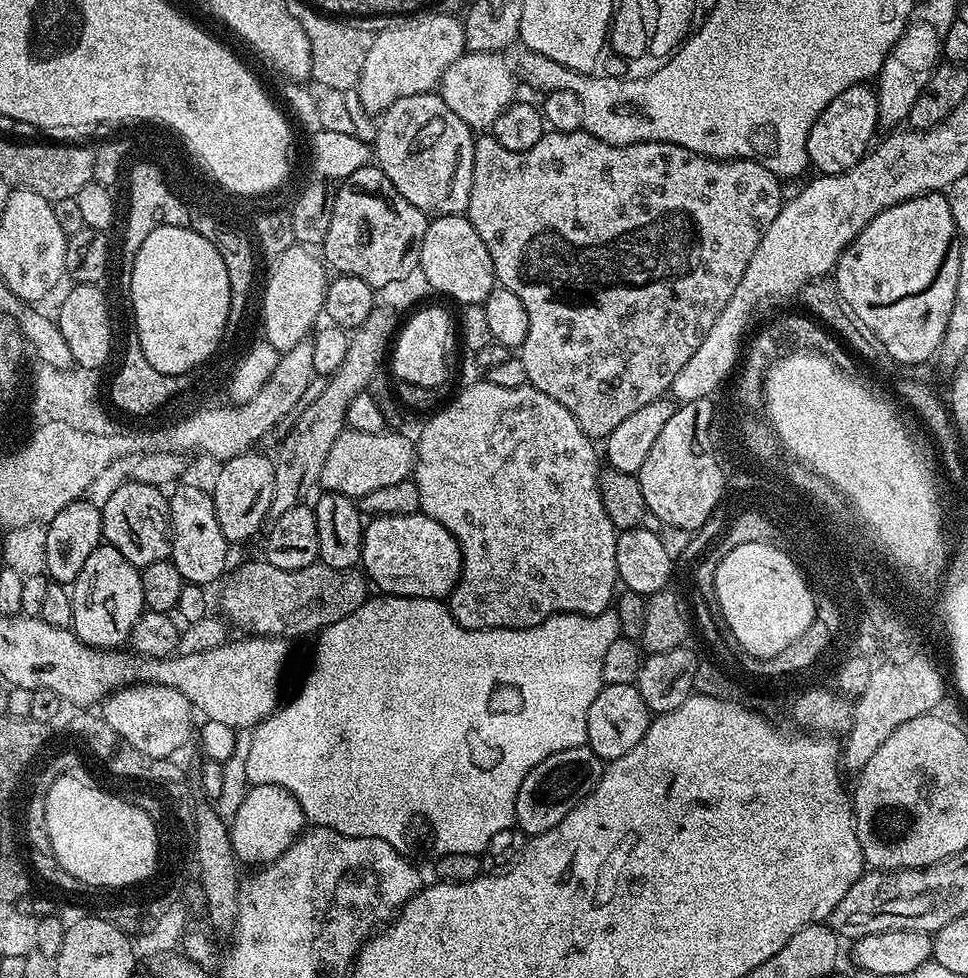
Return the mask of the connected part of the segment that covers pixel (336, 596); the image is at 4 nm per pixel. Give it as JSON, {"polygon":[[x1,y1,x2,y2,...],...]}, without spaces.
{"polygon":[[257,558,230,576,223,581,220,608,225,613,220,612,233,625,236,623,238,627,245,628,248,634,311,637,334,622,342,622,346,614,354,614,354,610,370,598,370,584,363,571,356,568,338,570,319,562,302,570,278,570,278,566]]}

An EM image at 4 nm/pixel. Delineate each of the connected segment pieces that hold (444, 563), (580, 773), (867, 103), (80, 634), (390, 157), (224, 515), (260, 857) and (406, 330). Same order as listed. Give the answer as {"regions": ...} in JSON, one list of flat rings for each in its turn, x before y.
{"regions":[[[423,514,371,517,364,525,360,559,367,579,389,596,444,598,460,579,458,542,446,526]],[[587,746,550,754,538,762,538,766,531,768,526,778,522,778,522,786,518,786,515,827,520,827,525,837,531,838,558,826,558,822,562,822,562,818,566,818,574,806,578,806,593,792,597,782,604,777,605,767,605,761]],[[856,84,838,94,838,98,834,98,834,102,822,110,808,135,808,159,811,167,817,168,815,171,825,176,853,168,869,151,873,143,872,135,878,132,878,118,876,94,868,84]],[[104,542,86,558,86,566,78,578,70,585,74,618,71,629,76,637,91,648,116,650,129,643,132,628,145,612,142,598,142,578,140,569,135,568,117,548]],[[433,91,398,98,381,120,374,158,398,192,427,216,463,215,473,185,474,130]],[[251,450,238,454,234,458,223,461,219,465,220,473,216,476,216,481,210,484,214,510,218,514,218,526,222,526,222,534,228,539,229,545,236,546,243,540,248,540,260,528,260,523,264,519,269,519,272,511,272,499,274,498,274,470,276,465,271,455,263,456,259,450]],[[253,784,242,806,230,817,232,849,241,865,263,866,277,860,305,831,306,821,300,803,277,784]],[[424,308,421,310,421,312,413,311,411,315,407,317,403,321,402,327,397,331,395,337,394,337,394,343,391,345,390,348,390,364,392,360,392,372,397,381,400,382,408,382,413,383,414,386,420,386,420,387,426,387,426,388,440,388,441,386,444,386,444,383,448,380,448,351,452,348,452,336,454,340,454,320,452,317,452,320,450,317,448,317,448,312,444,308]]]}

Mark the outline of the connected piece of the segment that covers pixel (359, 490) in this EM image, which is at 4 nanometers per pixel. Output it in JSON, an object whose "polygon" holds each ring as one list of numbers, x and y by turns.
{"polygon":[[345,430,330,446,330,454,326,454,326,466,322,466,319,487,325,492,340,492,344,496,359,498,370,494,370,490,379,490,381,486,394,486,394,482,402,482,413,475,416,463,416,450,413,441,407,440,400,432,385,430,382,432,358,432]]}

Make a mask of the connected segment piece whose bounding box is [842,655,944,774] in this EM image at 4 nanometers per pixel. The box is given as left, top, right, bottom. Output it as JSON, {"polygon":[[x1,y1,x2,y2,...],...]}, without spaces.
{"polygon":[[928,655,925,660,904,660,904,664,896,664,896,668,884,668,876,680,872,680,872,688,862,690,855,697,854,707,850,712,850,723,847,725,848,741,842,744,842,768,845,773,859,774,878,754,878,746,898,730,910,718,927,716,940,704,944,696,944,680,936,669,935,659]]}

